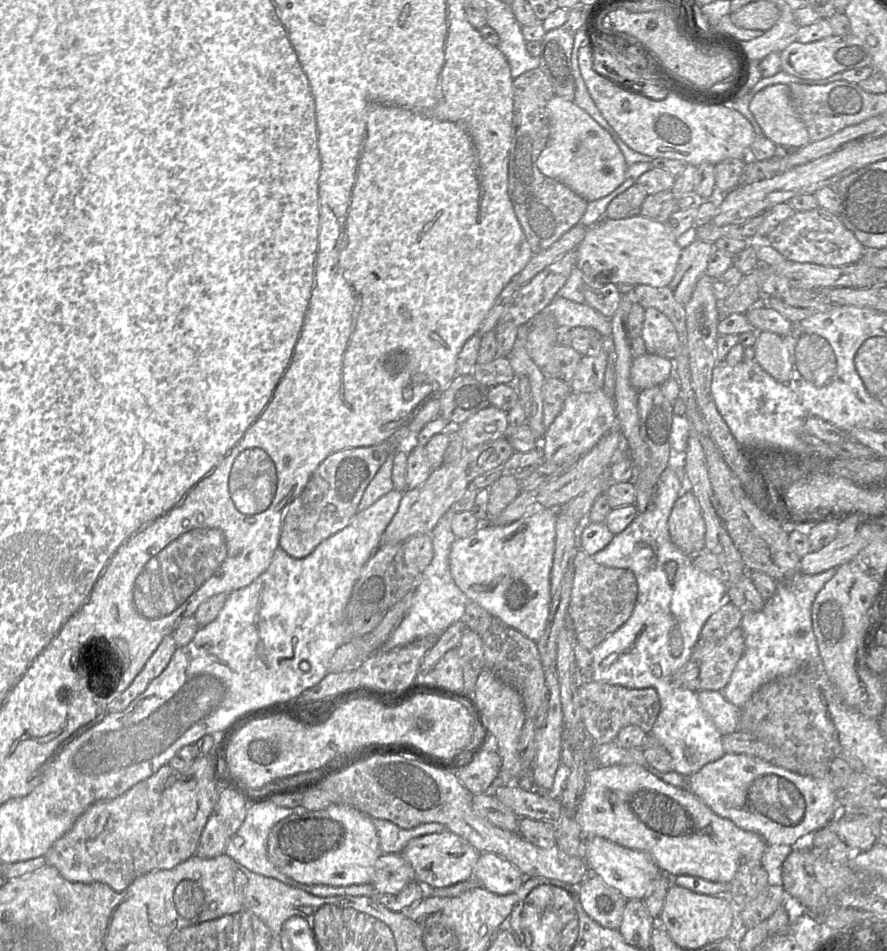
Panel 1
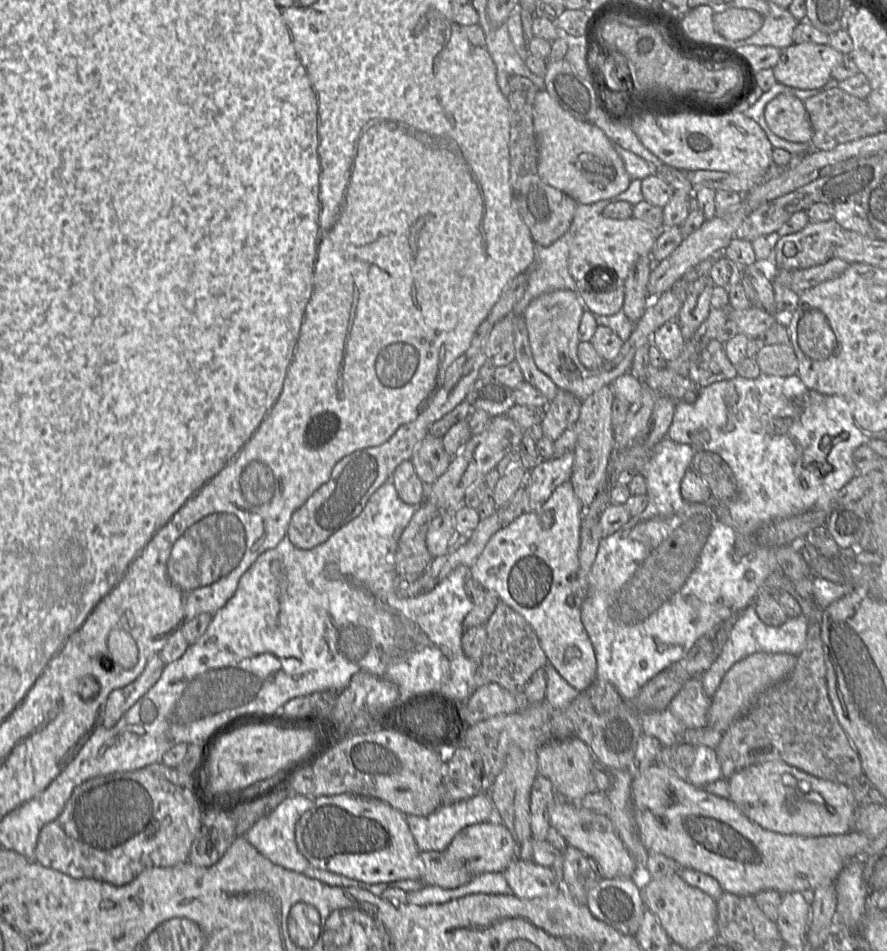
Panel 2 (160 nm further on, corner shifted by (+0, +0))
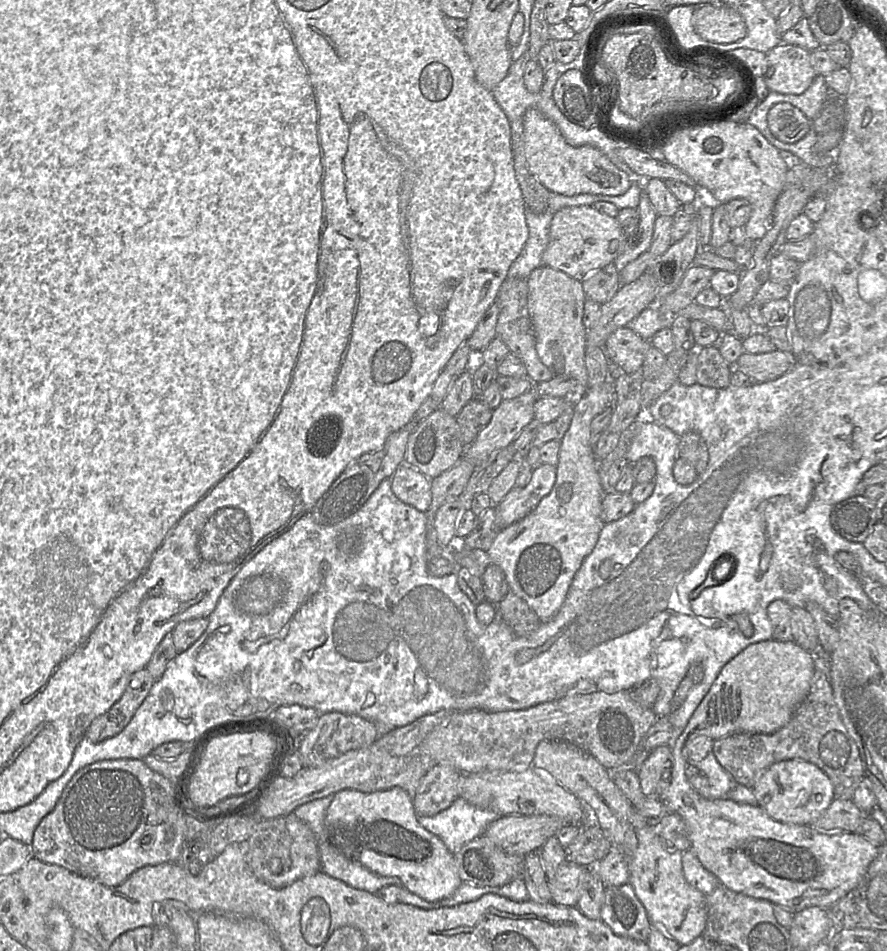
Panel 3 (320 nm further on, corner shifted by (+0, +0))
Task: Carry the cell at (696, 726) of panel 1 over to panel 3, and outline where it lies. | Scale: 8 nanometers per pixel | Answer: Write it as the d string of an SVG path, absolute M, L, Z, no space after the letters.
M712 752L701 761L689 760L689 763L702 771L707 777L708 786L698 790L699 794L706 799L728 799L728 792L738 784L718 763Z

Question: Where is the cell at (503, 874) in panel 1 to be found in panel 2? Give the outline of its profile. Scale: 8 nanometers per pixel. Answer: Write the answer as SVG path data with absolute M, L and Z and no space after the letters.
M514 859L503 871L503 875L511 888L511 894L519 898L535 898L546 896L558 887L555 871L524 861Z

